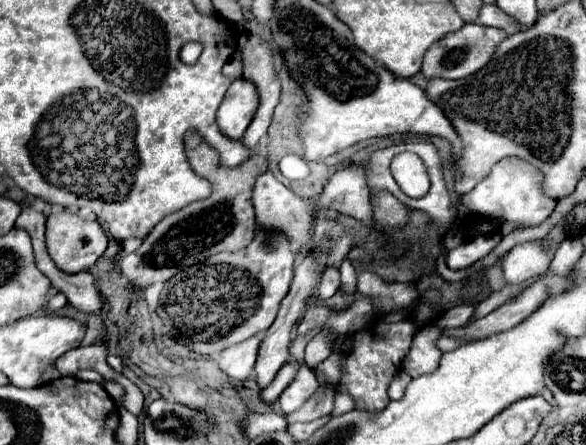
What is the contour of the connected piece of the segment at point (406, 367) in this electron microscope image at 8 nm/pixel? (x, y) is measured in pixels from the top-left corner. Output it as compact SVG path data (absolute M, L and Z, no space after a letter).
M422 327L412 341L410 353L402 361L402 371L410 377L420 377L426 373L434 373L438 369L442 351L438 349L436 341L442 337L440 327Z

